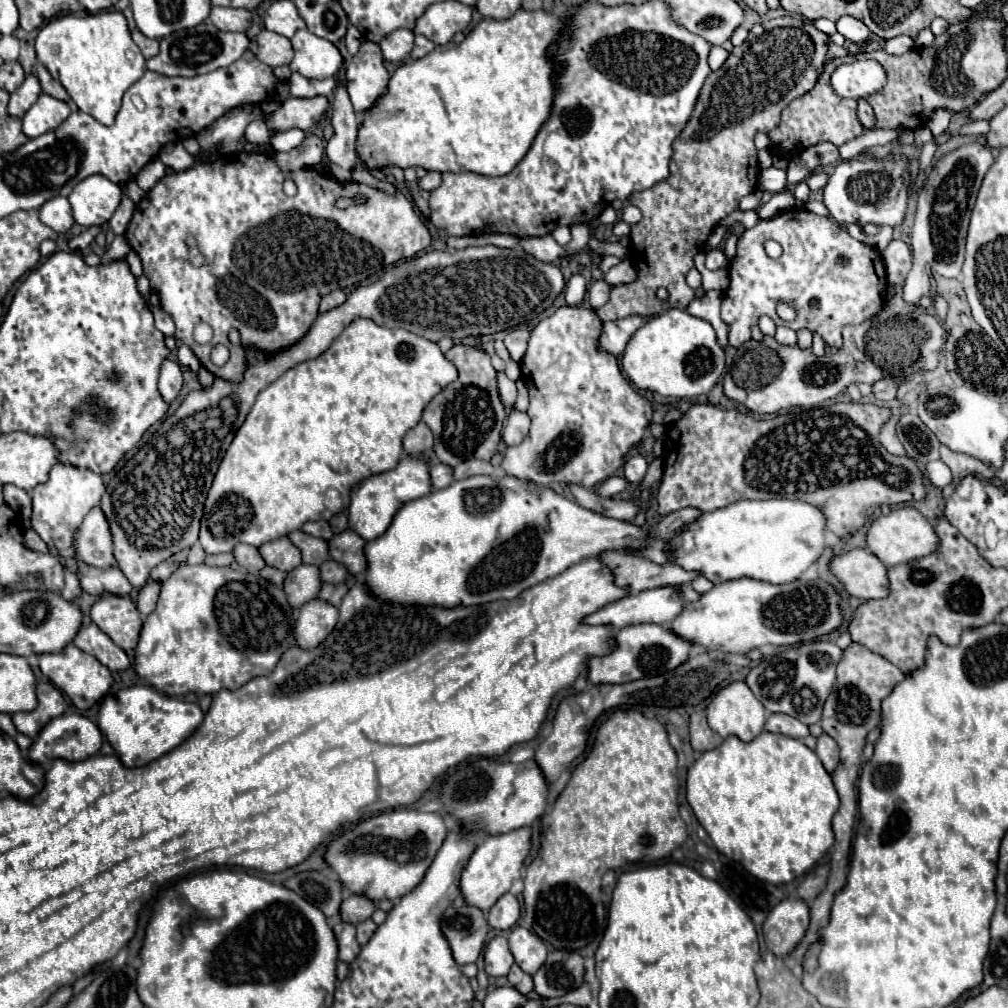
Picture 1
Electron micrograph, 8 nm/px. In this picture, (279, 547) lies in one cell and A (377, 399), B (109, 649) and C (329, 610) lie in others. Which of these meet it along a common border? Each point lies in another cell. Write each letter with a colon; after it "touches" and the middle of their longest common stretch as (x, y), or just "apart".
A: touches (272, 540)
B: apart
C: apart

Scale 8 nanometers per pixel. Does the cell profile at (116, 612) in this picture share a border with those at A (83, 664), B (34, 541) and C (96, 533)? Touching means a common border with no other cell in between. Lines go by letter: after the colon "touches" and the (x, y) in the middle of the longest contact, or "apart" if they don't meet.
A: apart
B: apart
C: apart

